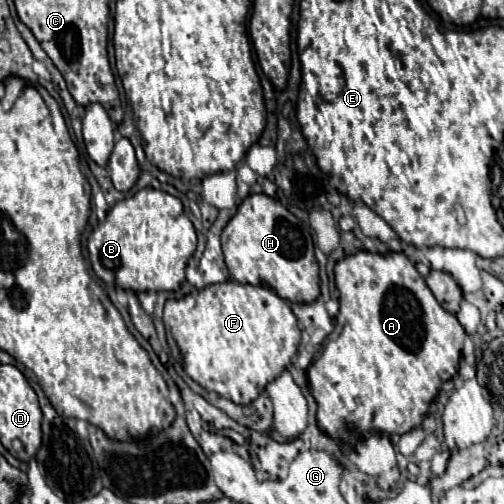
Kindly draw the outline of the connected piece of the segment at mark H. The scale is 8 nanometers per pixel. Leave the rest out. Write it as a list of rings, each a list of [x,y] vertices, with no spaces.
[[[267,195],[247,197],[239,205],[235,217],[223,229],[221,243],[223,243],[223,255],[225,255],[225,263],[229,267],[229,273],[237,283],[267,285],[271,291],[275,291],[279,297],[283,297],[289,303],[313,303],[319,297],[319,267],[317,267],[317,261],[313,255],[311,233],[307,231],[303,221],[299,221],[295,215],[291,215],[279,201],[275,201]]]

